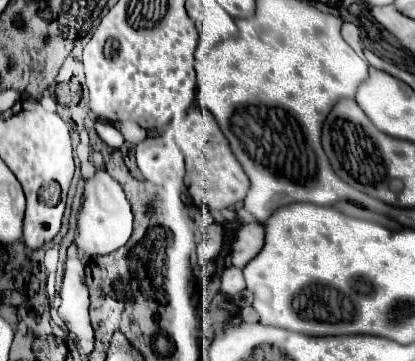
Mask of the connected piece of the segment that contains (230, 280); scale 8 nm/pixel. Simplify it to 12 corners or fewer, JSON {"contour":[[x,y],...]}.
{"contour":[[226,268],[220,292],[240,292],[244,284],[242,270]]}

